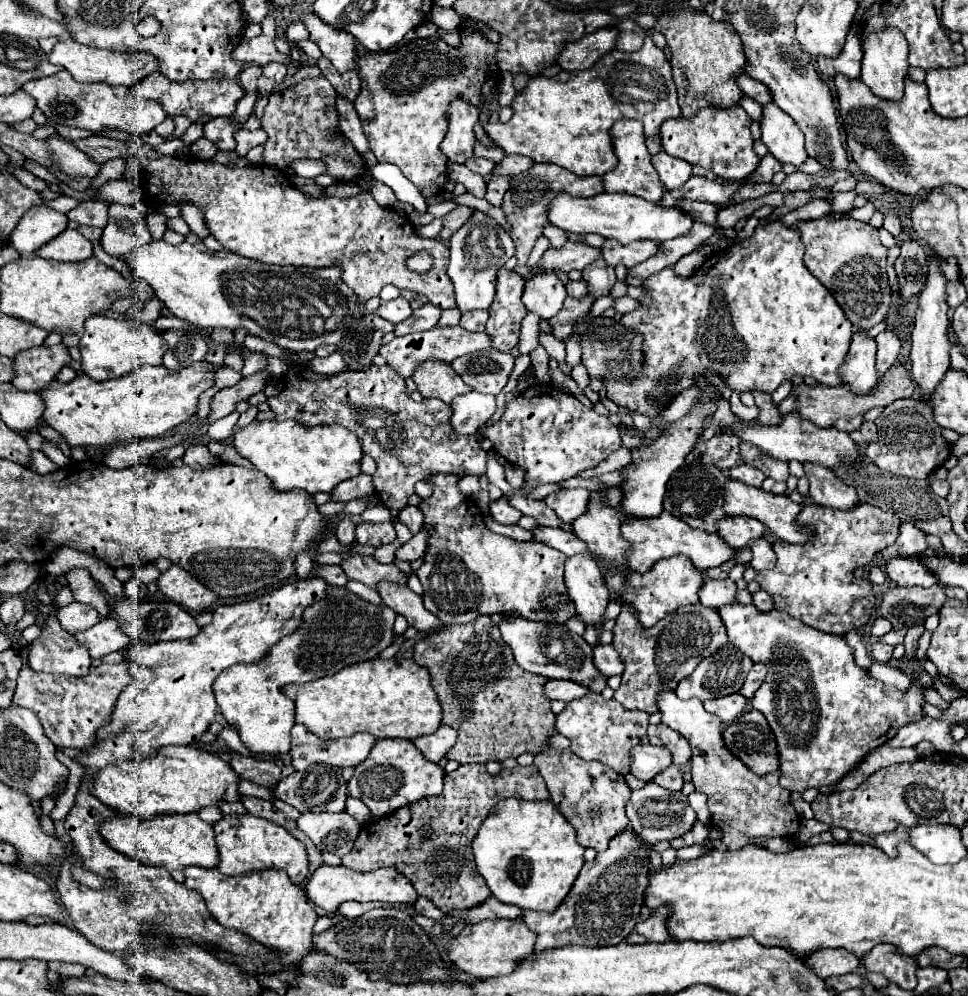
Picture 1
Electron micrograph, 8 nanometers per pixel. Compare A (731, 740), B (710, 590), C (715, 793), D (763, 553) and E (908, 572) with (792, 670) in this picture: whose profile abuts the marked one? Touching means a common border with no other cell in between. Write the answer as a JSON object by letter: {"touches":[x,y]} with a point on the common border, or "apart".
{"A":{"touches":[773,735]},"B":{"touches":[725,603]},"C":{"touches":[781,784]},"D":"apart","E":"apart"}

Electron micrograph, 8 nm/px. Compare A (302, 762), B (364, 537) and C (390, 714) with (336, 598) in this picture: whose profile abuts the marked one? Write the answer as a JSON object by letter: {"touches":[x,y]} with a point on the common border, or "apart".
{"A":{"touches":[290,737]},"B":"apart","C":{"touches":[316,679]}}

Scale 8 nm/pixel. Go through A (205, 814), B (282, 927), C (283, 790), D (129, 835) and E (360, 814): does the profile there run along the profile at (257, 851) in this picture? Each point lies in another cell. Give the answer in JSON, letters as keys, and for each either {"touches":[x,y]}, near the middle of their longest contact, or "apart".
{"A":{"touches":[217,820]},"B":{"touches":[261,870]},"C":"apart","D":{"touches":[215,845]},"E":"apart"}

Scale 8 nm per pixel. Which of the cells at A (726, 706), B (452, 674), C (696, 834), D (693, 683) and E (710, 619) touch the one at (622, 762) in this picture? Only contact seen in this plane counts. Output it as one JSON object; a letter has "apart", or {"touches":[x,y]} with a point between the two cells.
{"A":"apart","B":{"touches":[554,723]},"C":"apart","D":"apart","E":{"touches":[630,709]}}

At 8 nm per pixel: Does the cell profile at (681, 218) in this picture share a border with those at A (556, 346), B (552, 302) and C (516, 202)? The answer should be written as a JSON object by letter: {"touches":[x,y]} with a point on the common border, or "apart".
{"A":"apart","B":"apart","C":{"touches":[569,195]}}

